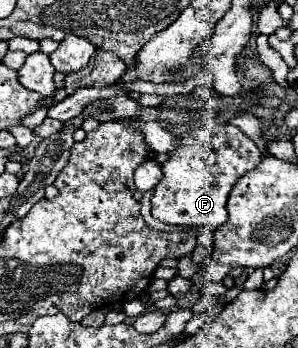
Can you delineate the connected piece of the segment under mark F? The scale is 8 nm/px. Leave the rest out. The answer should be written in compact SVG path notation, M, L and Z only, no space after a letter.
M211 122L211 124L201 124L193 130L189 130L187 134L183 134L179 138L179 146L175 150L171 150L169 158L161 164L163 176L161 176L159 184L155 186L155 194L151 198L153 218L163 224L175 224L175 226L191 224L191 226L203 226L207 230L215 230L227 218L225 202L227 202L227 196L229 196L235 180L239 176L243 176L245 172L253 170L261 162L261 158L263 156L257 150L255 142L237 126Z

